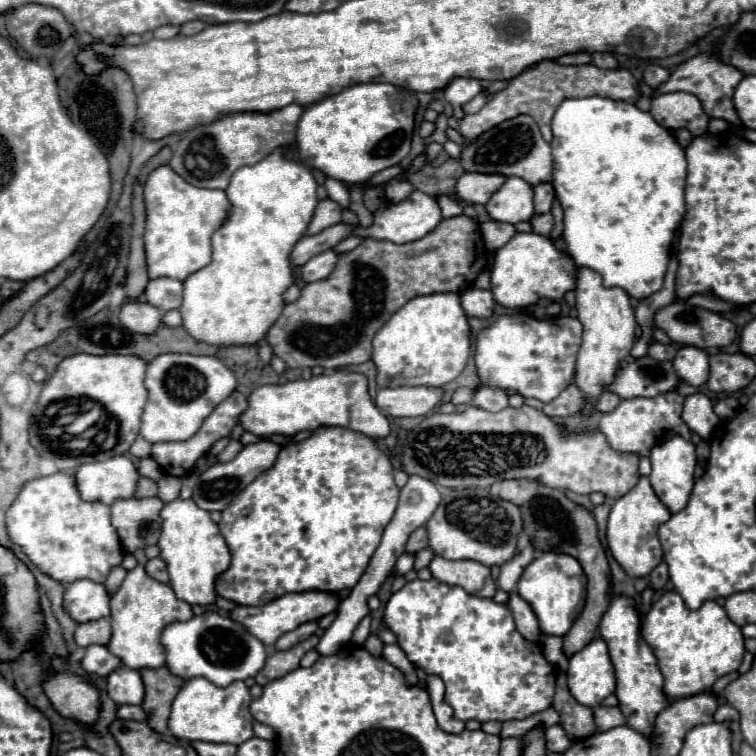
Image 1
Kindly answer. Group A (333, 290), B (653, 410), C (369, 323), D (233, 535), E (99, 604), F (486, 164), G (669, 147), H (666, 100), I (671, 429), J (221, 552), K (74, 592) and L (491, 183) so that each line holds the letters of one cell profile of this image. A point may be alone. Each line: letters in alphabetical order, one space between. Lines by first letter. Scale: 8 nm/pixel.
A C
B I
D
E K
F
G
H
J
L

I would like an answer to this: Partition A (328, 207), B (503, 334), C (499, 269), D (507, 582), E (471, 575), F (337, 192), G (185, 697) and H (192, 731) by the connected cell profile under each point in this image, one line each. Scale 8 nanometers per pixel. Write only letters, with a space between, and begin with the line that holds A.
A
B
C
D
E
F
G H

